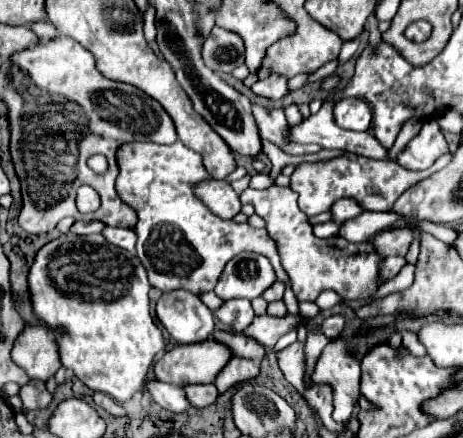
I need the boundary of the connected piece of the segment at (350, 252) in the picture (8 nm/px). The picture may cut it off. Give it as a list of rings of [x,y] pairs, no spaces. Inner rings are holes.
[[[273,185],[265,191],[247,187],[239,197],[242,204],[250,204],[251,201],[255,213],[265,220],[266,230],[277,243],[281,263],[291,277],[291,287],[299,301],[315,301],[323,289],[337,291],[345,301],[367,299],[377,291],[375,265],[379,265],[381,257],[375,253],[371,239],[365,243],[349,243],[343,237],[315,237],[307,215],[297,205],[297,193],[289,187]]]

